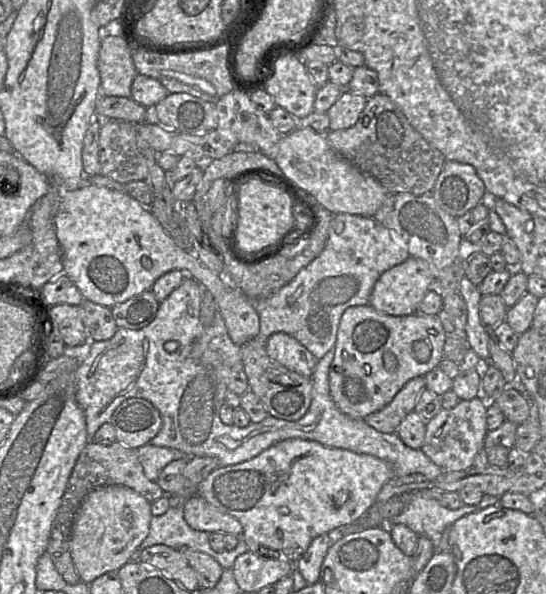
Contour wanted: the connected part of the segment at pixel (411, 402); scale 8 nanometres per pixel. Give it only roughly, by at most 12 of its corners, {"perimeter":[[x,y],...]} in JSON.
{"perimeter":[[424,376],[409,380],[383,409],[364,421],[397,433],[425,389]]}

